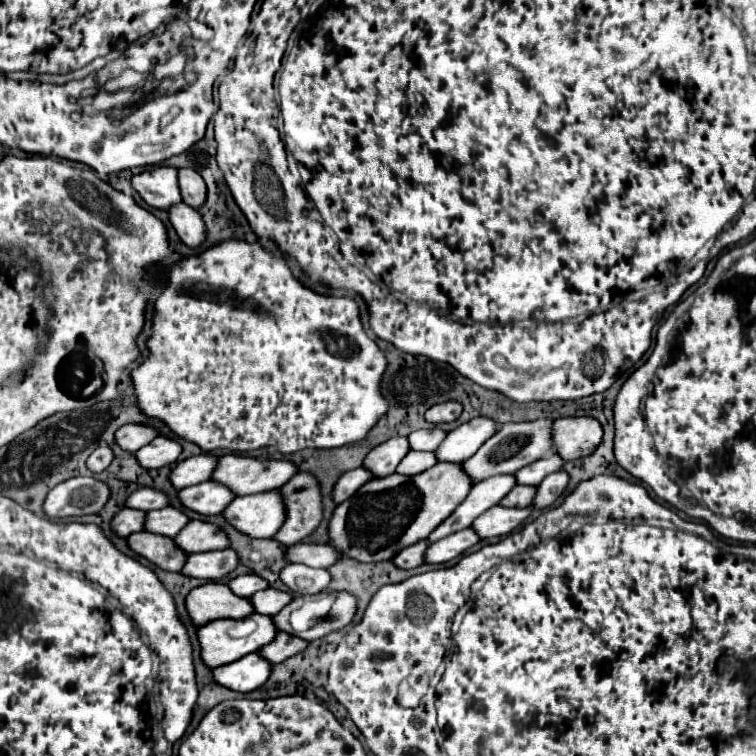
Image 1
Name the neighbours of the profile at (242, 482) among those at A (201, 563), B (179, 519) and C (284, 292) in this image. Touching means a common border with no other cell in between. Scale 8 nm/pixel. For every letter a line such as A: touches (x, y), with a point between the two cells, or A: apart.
A: apart
B: apart
C: touches (238, 452)

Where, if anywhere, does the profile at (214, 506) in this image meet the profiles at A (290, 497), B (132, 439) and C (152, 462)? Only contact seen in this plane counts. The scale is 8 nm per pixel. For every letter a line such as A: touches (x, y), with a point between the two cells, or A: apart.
A: apart
B: apart
C: apart

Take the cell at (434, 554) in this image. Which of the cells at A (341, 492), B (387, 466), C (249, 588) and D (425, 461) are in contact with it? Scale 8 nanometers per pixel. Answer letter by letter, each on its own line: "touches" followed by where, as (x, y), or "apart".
A: apart
B: apart
C: apart
D: apart

